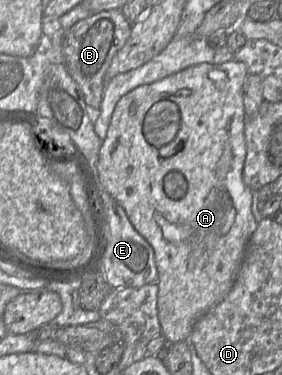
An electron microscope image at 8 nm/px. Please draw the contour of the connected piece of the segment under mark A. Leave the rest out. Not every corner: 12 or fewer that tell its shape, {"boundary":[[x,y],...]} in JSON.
{"boundary":[[245,63],[122,96],[98,182],[189,339],[257,227]]}

